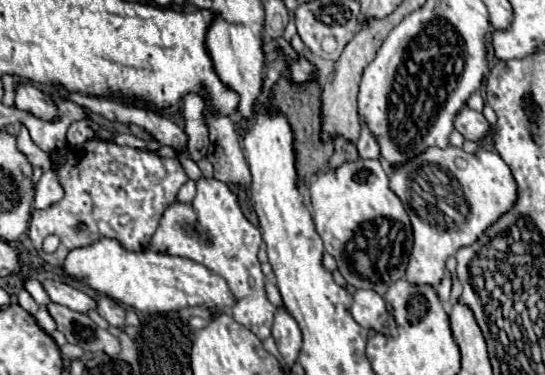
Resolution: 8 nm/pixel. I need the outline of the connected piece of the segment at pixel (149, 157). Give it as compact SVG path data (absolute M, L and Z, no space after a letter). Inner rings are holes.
M97 140L97 152L59 150L59 154L63 156L63 164L57 166L57 172L59 172L59 180L61 180L61 186L65 190L65 196L61 202L53 204L47 210L33 210L31 226L29 226L29 238L31 238L37 254L49 266L55 266L55 268L59 268L63 264L63 260L71 248L93 244L99 238L115 238L125 248L131 248L133 252L141 252L143 248L147 248L155 228L159 226L159 216L163 214L167 204L175 202L179 188L189 180L187 172L183 170L183 166L177 158L159 158L153 152L117 146L117 144L105 142L105 140ZM79 222L85 222L87 230L77 230ZM49 234L61 236L61 244L53 254L43 252L43 240Z

